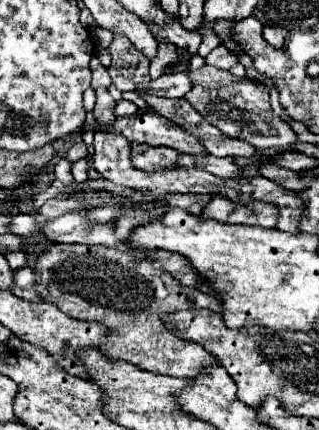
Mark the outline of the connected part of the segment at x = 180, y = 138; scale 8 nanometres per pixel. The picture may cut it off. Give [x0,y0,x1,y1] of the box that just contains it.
[93,112,205,156]

